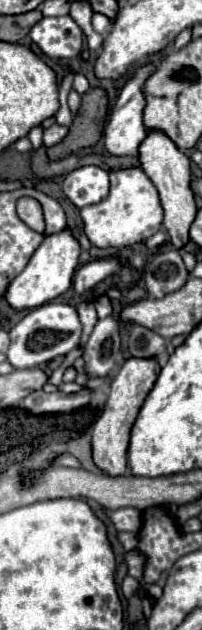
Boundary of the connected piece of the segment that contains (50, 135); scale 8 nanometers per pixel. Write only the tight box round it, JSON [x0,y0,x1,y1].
[44,124,68,146]

